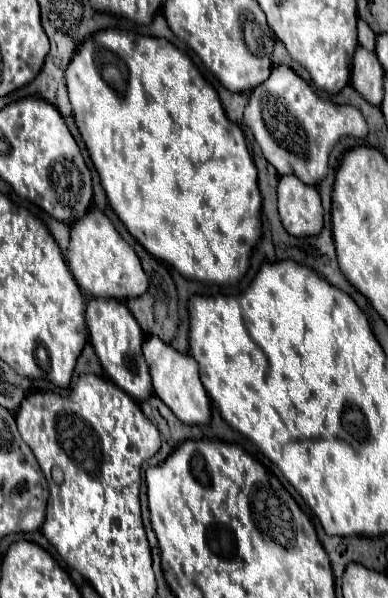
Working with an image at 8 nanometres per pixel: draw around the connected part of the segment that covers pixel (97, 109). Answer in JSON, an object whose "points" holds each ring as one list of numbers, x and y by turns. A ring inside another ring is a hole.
{"points":[[103,29,87,37,83,45,77,49,75,59,71,59,67,67,67,91,69,91,69,101,73,105,73,117,77,113,77,127,81,131,83,141,87,143,93,165,99,171,101,185,107,193,109,205,117,213,117,217,123,221,127,231,151,255,155,255,155,259,169,263,187,279,211,281,211,283,223,283,223,285,237,283,249,269,251,251,261,237,261,193,257,187,257,169,247,151,243,131,225,115,217,91,199,75,191,59,183,55,167,39,145,37,145,35,137,35,131,31,119,31,119,29]]}

